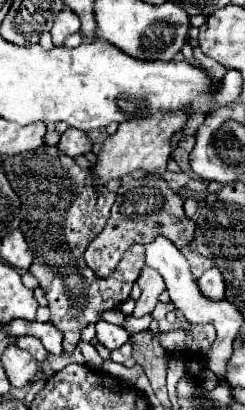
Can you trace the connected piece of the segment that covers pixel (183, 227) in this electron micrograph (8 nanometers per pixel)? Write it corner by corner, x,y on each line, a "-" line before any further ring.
139,175
123,181
117,191
115,203
111,207
111,217
105,229
97,235
95,241
85,251
85,263
97,273
97,277
107,277
115,271
123,253
135,245
157,237
167,237
175,247
183,249
193,241
195,221
183,211
183,197
169,187
169,183
161,175

